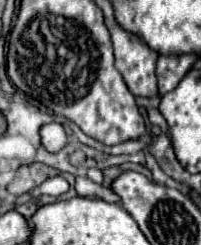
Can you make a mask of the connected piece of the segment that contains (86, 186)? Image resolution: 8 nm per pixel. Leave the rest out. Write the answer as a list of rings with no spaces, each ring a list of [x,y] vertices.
[[[76,177],[76,191],[78,191],[78,195],[82,195],[82,197],[100,197],[100,199],[104,199],[104,201],[120,203],[118,195],[110,193],[108,187],[98,185],[98,183],[90,181],[88,177]]]

